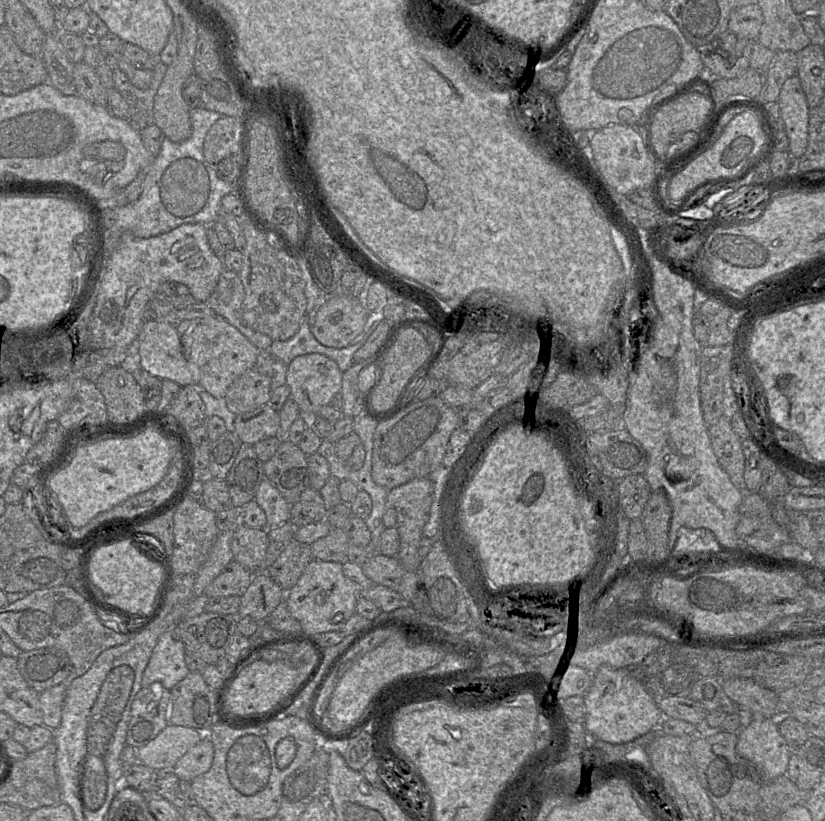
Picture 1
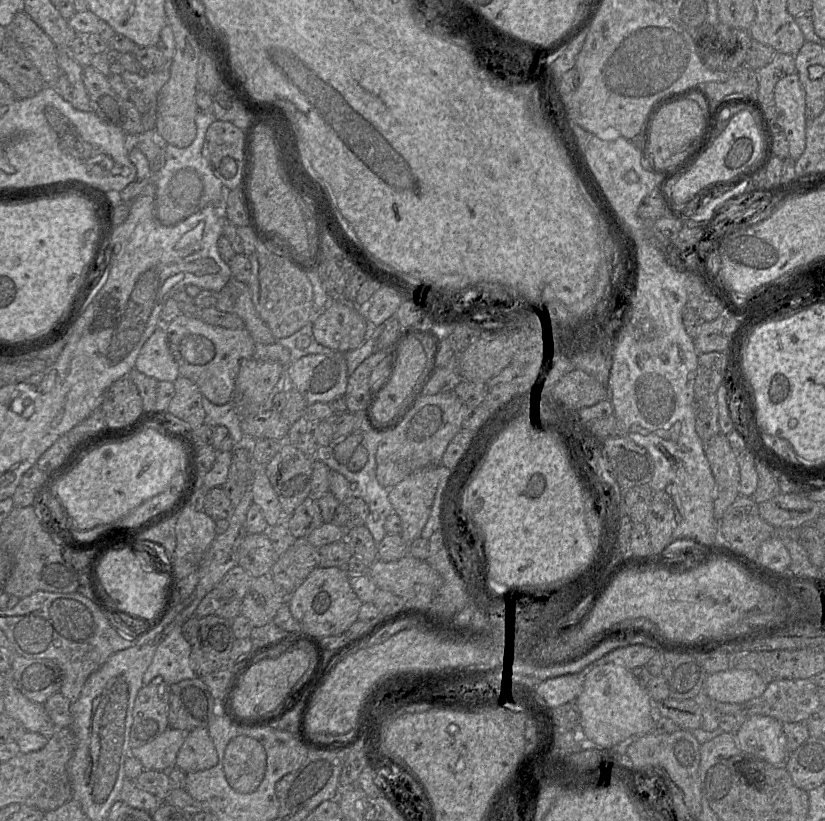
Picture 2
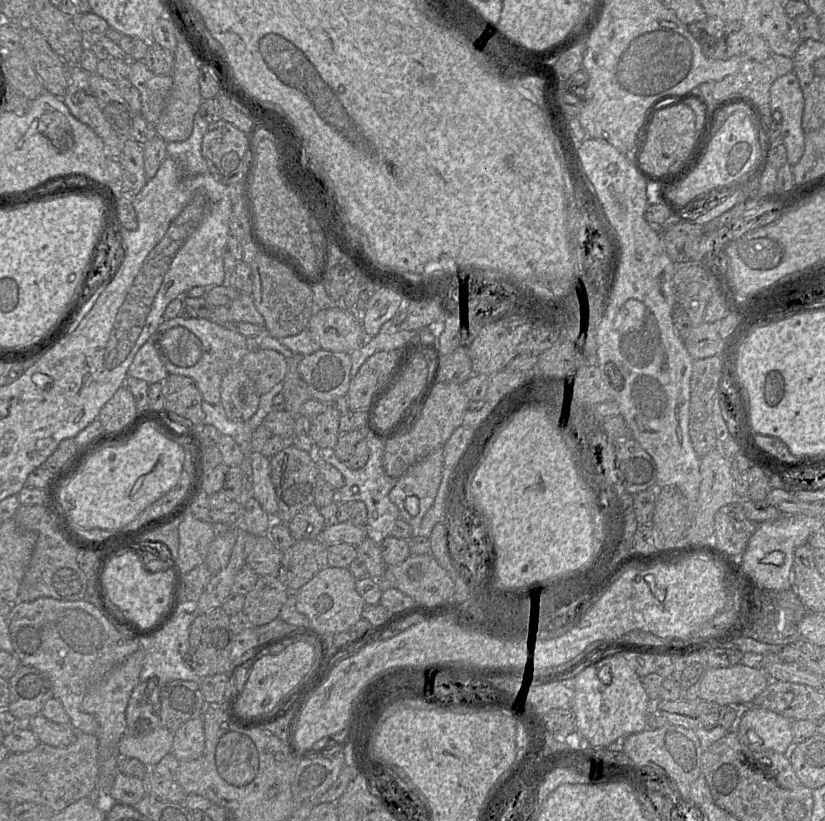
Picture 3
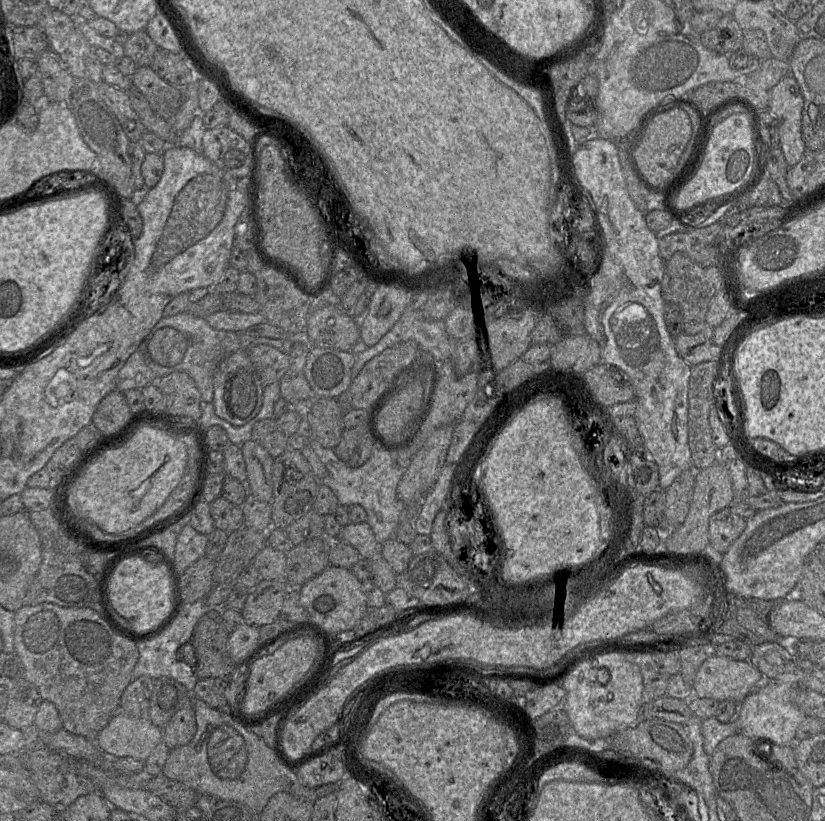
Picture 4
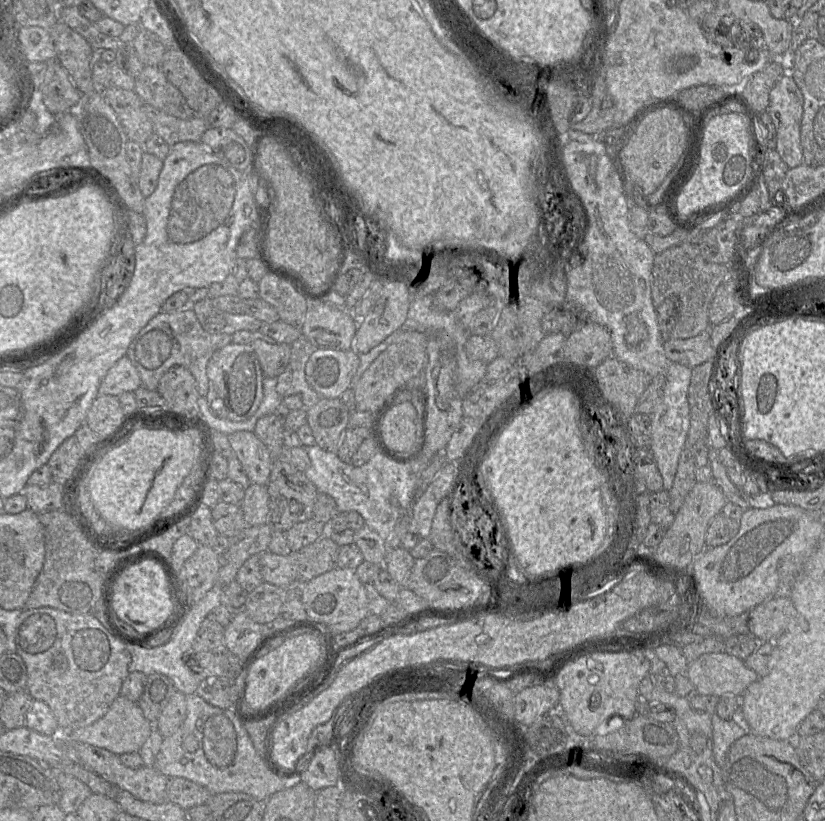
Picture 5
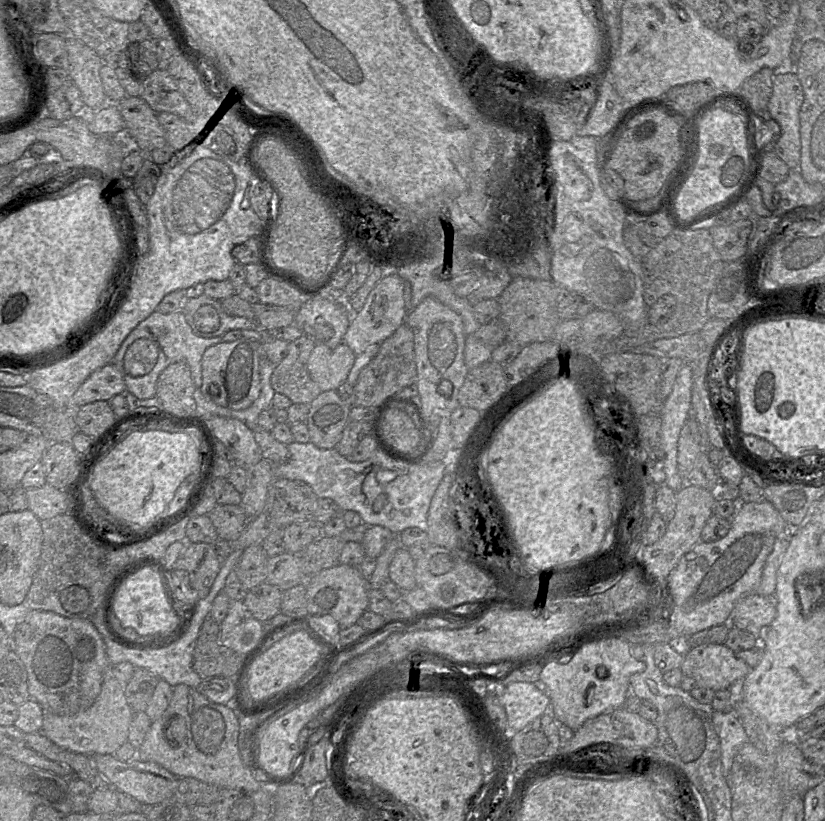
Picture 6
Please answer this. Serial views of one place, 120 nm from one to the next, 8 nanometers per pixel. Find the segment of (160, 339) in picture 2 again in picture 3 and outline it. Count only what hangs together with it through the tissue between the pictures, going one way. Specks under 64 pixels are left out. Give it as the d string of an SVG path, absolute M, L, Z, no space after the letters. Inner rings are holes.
M146 342L140 347L128 369L128 376L141 379L148 384L162 382L168 375L151 342Z

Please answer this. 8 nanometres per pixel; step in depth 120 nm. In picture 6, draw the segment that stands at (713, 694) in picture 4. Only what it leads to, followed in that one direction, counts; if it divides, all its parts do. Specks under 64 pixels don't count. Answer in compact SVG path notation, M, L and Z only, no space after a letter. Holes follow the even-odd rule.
M703 644L685 650L683 662L679 669L684 676L693 678L698 687L708 688L716 692L737 687L753 668L737 659L735 652L725 644Z

